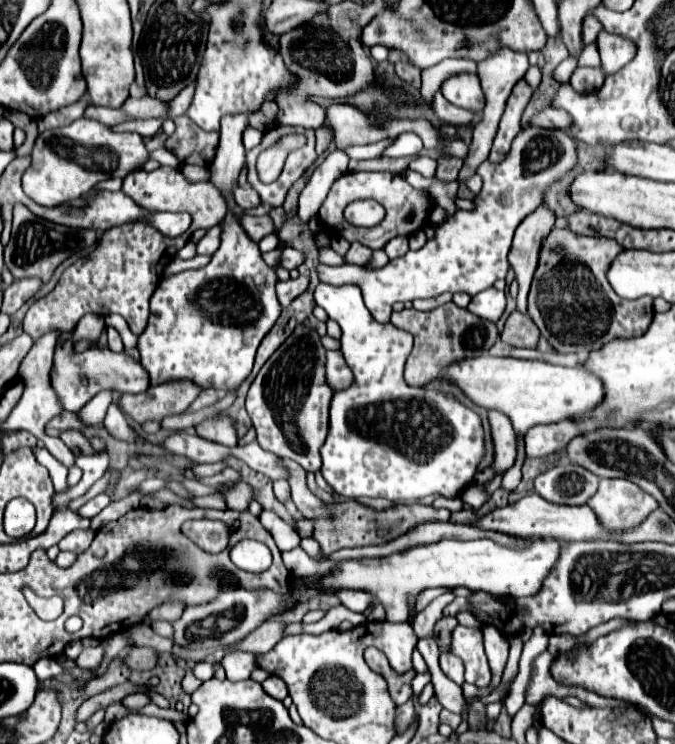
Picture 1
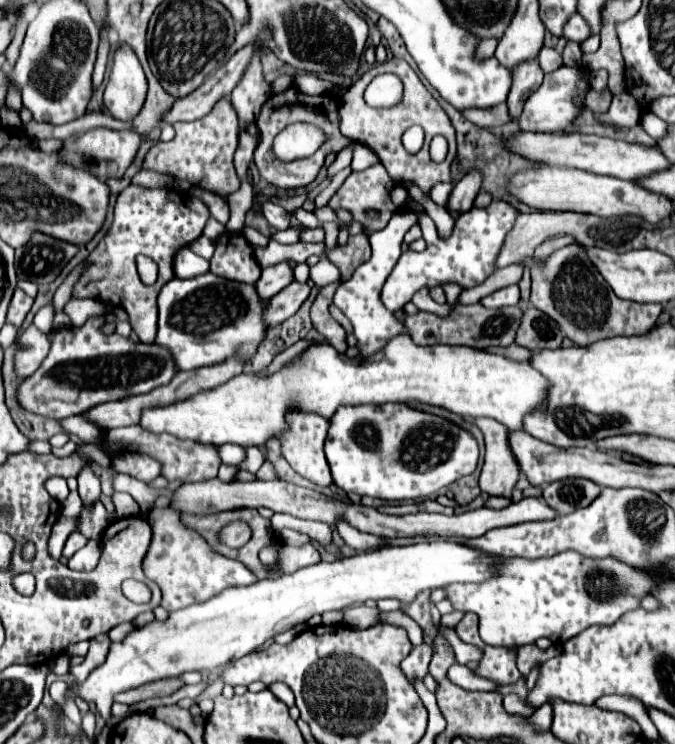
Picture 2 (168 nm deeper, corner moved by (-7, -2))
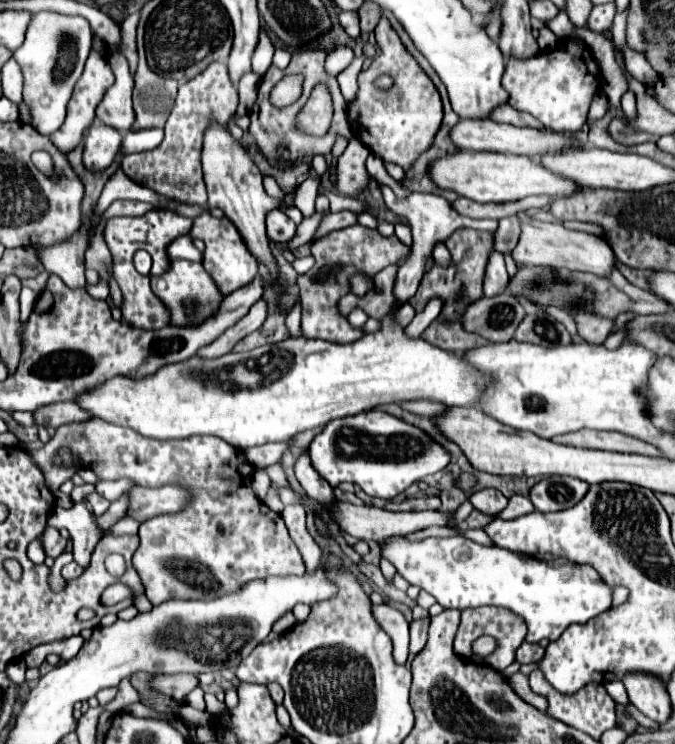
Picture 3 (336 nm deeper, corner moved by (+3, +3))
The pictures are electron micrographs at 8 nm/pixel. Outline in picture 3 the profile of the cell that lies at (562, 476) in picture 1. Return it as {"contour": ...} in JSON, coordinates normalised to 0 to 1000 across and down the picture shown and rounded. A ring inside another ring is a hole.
{"contour":[[[815,640],[785,659],[785,672],[797,688],[827,688],[847,683],[871,661],[871,648],[847,640]]]}

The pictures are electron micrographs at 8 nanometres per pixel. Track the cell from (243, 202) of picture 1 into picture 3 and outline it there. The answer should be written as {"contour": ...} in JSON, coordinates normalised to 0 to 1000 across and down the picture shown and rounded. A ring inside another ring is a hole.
{"contour":[[[418,282],[400,285],[394,293],[394,304],[397,304],[397,320],[412,331],[427,328],[439,315],[439,301]]]}

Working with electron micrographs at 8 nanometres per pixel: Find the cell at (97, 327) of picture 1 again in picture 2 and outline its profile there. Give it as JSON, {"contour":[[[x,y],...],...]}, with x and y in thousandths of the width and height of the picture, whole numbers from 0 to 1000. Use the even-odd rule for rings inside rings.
{"contour":[[[104,402],[95,415],[107,434],[127,434],[133,426],[154,426],[157,415],[139,402]]]}

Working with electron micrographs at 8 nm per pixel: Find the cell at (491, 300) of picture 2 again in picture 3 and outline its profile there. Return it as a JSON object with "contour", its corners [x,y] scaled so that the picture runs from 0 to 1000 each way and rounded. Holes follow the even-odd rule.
{"contour":[[[729,336],[726,344],[723,344],[723,355],[720,355],[717,395],[732,398],[732,395],[744,392],[750,379],[753,379],[753,366],[750,366],[750,358],[747,358],[747,341],[741,341],[738,336]]]}

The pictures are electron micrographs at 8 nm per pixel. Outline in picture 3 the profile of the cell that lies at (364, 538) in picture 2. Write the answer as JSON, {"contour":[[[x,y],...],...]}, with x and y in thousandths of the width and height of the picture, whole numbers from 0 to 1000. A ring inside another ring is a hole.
{"contour":[[[596,720],[575,723],[569,739],[569,750],[575,750],[590,772],[601,777],[607,785],[631,793],[646,804],[649,812],[658,817],[679,817],[690,820],[696,815],[747,815],[756,820],[764,820],[770,828],[779,831],[782,839],[782,852],[779,863],[797,864],[803,858],[812,860],[827,860],[830,852],[844,841],[844,839],[862,839],[871,836],[874,831],[898,823],[907,812],[907,790],[886,777],[886,769],[877,761],[868,758],[850,758],[839,755],[836,750],[806,755],[794,750],[770,750],[756,739],[747,737],[723,737],[714,731],[705,731],[693,723],[673,720],[673,723],[631,723],[619,728],[607,728]]]}

